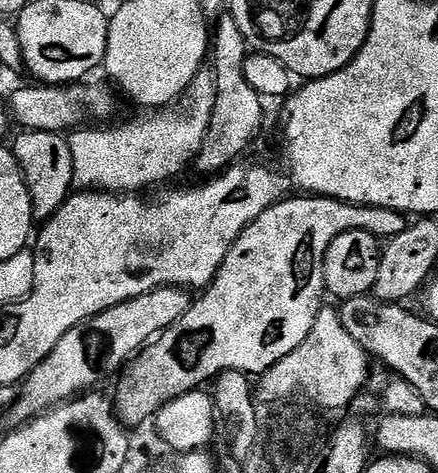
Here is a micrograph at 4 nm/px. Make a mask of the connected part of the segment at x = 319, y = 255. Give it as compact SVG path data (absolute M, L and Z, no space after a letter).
M287 196L275 202L268 210L261 212L261 216L257 216L257 220L253 220L253 224L245 227L239 239L229 248L229 252L225 256L225 260L221 264L217 276L211 281L211 285L206 287L206 289L192 301L191 306L185 312L185 316L181 316L181 320L174 322L174 324L169 327L169 329L163 331L158 338L148 342L147 345L131 359L126 369L118 375L117 381L119 381L119 383L115 386L115 394L113 393L113 405L116 414L119 415L120 422L122 422L124 426L134 428L134 426L141 425L142 422L148 421L147 423L150 423L152 419L158 415L159 411L162 410L163 407L168 406L170 402L177 400L181 396L185 396L185 392L193 392L194 390L206 387L208 383L218 378L219 374L225 370L241 372L248 376L258 376L265 373L267 369L272 368L273 364L277 364L283 360L285 356L289 356L289 354L309 336L310 329L313 328L314 321L317 320L320 307L324 305L323 261L327 255L329 244L333 244L333 240L337 240L337 236L341 236L345 232L353 232L354 230L369 232L374 238L380 240L389 240L393 236L401 236L401 232L405 232L405 228L409 224L408 215L397 212L396 210L390 210L389 208L358 206L352 202L342 202L336 198L320 198L318 196L291 197L292 196Z

